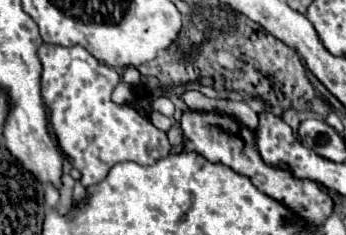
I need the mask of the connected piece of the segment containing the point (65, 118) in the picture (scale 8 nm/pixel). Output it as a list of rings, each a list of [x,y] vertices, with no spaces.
[[[41,44],[39,46],[39,60],[43,64],[43,100],[47,108],[51,110],[51,126],[57,134],[61,150],[75,162],[73,166],[81,170],[83,186],[93,186],[101,182],[109,168],[117,162],[139,162],[139,164],[155,164],[157,160],[165,158],[171,152],[171,144],[167,140],[167,134],[157,130],[147,118],[143,118],[137,110],[129,108],[127,104],[117,106],[111,102],[111,92],[119,84],[119,74],[111,68],[93,58],[83,46],[59,46],[59,44]]]

